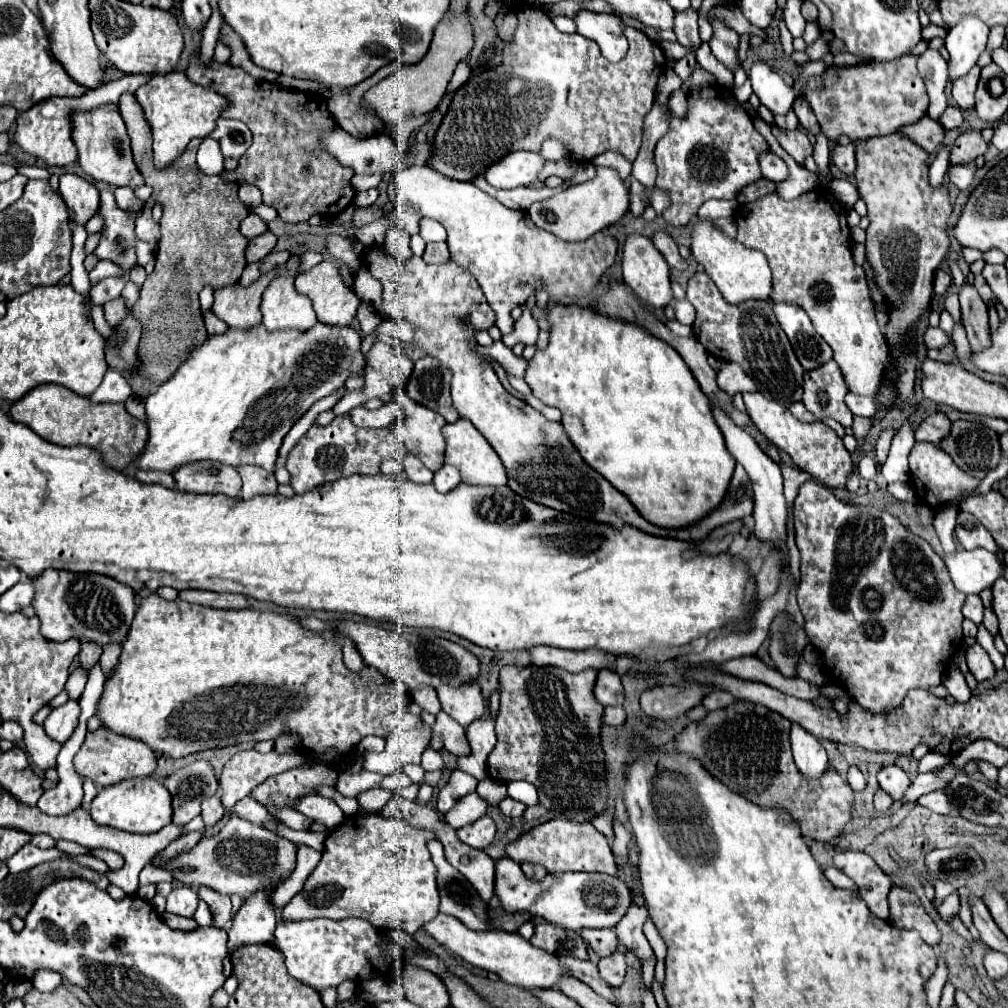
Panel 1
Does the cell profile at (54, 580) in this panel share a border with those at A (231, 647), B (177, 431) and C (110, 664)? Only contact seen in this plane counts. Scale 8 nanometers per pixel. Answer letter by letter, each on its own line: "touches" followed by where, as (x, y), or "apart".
A: touches (131, 622)
B: apart
C: touches (113, 643)

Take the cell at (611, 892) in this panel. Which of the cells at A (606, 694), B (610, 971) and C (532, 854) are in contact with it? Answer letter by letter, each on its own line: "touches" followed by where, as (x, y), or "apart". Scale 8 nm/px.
A: apart
B: apart
C: touches (583, 871)

